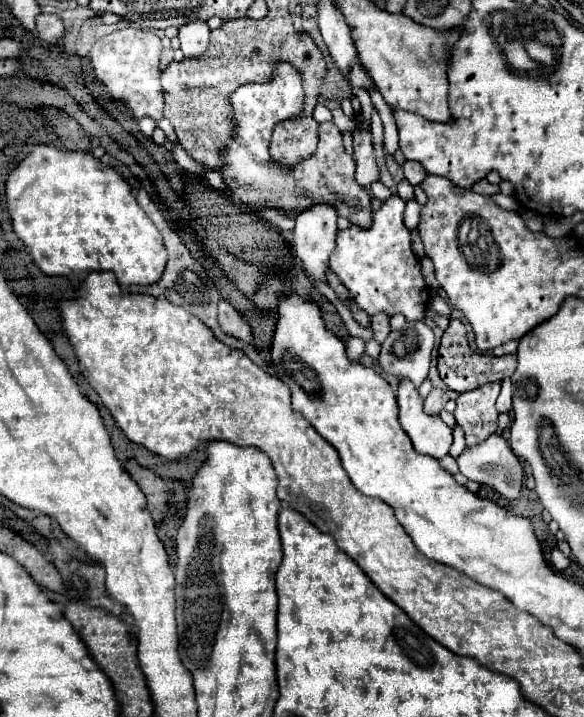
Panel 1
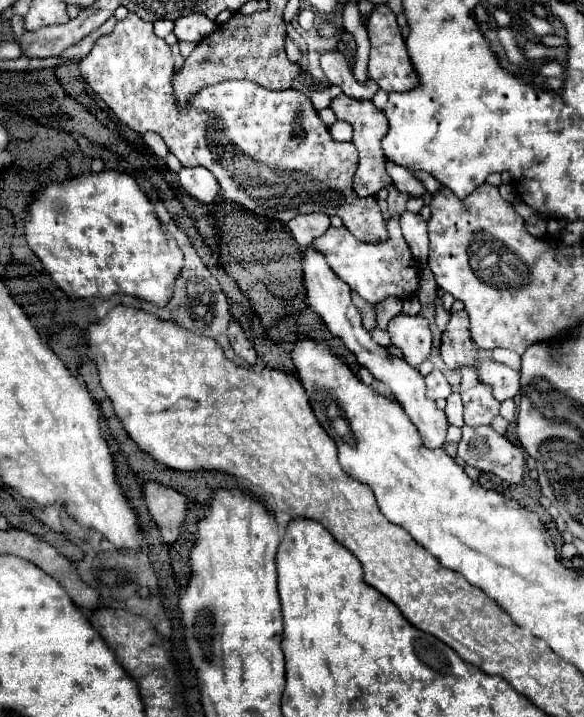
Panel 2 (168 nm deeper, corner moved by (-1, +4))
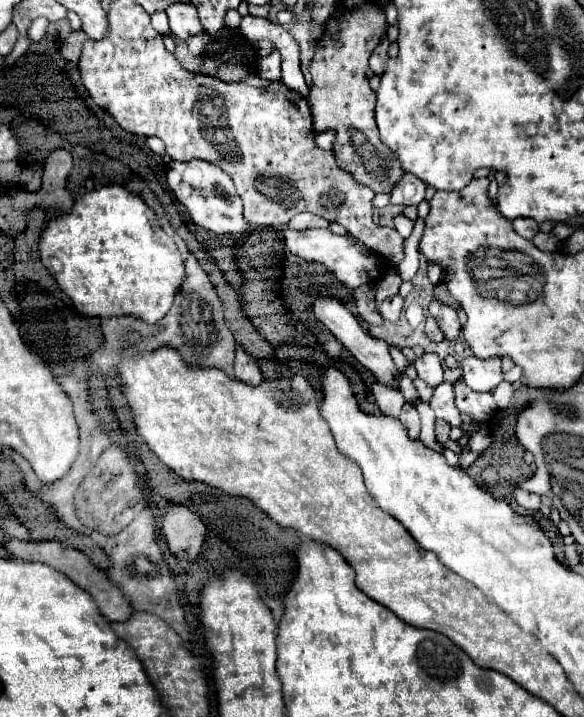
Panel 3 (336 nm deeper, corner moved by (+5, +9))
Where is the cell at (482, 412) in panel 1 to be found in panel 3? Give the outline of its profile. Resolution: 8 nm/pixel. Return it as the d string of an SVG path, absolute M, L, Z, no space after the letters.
M463 378L455 382L455 404L461 412L469 414L475 420L491 420L491 416L497 410L493 394L481 394L481 392L469 390Z

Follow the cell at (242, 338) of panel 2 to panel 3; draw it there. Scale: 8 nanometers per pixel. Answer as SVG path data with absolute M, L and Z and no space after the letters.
M237 346L237 354L235 354L235 380L251 384L251 386L259 386L263 382L263 376L259 372L259 366L255 362L253 356L247 356L245 350L241 350L241 346Z

